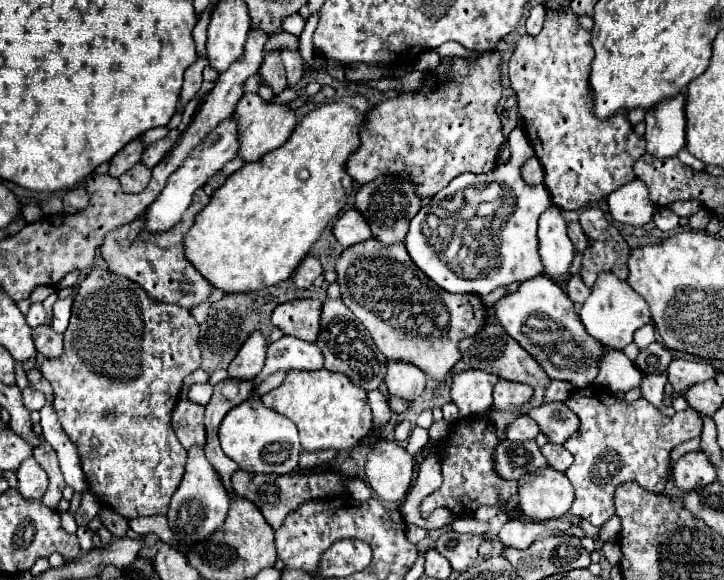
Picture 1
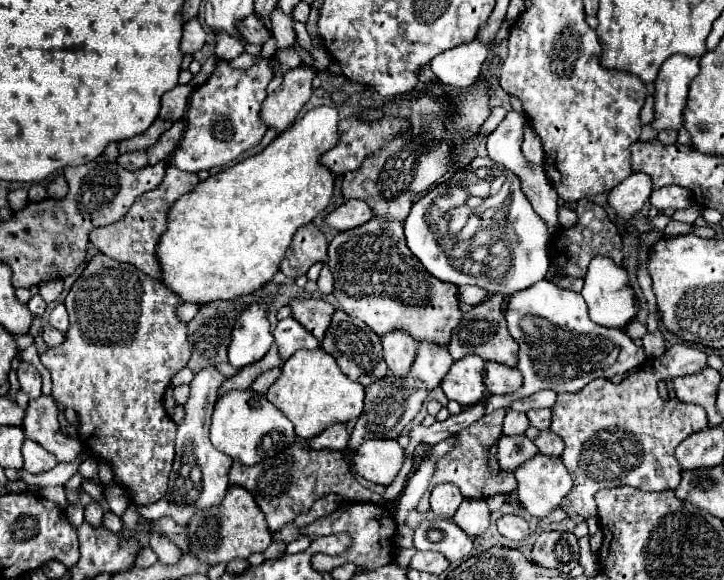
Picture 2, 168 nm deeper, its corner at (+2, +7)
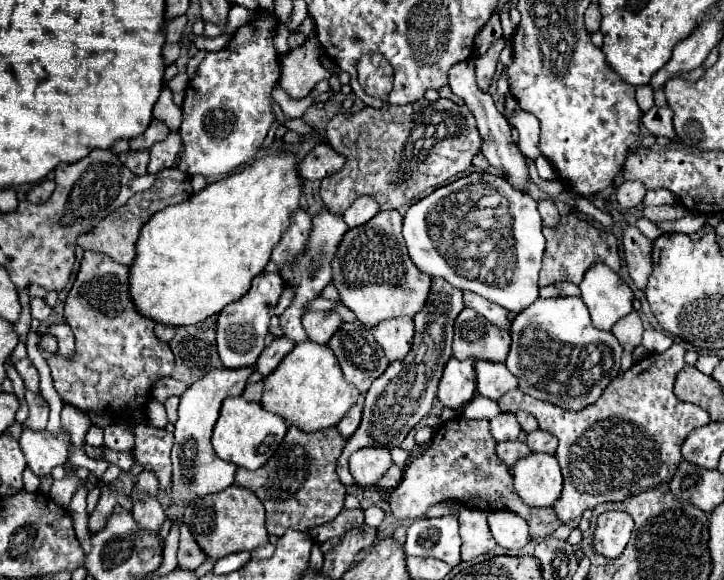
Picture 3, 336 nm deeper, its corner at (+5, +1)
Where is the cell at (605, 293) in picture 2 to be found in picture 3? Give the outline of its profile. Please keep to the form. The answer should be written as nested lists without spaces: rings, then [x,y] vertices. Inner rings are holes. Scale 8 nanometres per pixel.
[[[605,264],[591,266],[579,288],[593,326],[599,330],[611,330],[615,322],[633,310],[633,290]]]

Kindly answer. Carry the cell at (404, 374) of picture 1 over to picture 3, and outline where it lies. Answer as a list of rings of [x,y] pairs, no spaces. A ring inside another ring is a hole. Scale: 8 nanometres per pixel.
[[[393,318],[383,320],[375,328],[371,328],[371,334],[385,350],[385,356],[389,362],[403,360],[411,350],[413,340],[413,320],[411,318]]]

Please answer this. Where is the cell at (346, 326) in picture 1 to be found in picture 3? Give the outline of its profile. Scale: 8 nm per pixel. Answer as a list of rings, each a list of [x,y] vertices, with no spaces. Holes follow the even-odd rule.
[[[343,322],[327,346],[337,356],[345,380],[357,386],[361,394],[365,394],[373,380],[379,378],[389,366],[389,360],[375,342],[371,330],[359,324]]]

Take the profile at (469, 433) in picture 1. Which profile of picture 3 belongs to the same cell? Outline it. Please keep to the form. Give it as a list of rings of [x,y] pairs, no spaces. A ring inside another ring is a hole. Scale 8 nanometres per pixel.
[[[457,416],[449,422],[443,422],[427,452],[415,458],[403,474],[401,484],[391,492],[389,504],[391,512],[399,520],[419,520],[425,518],[427,510],[443,500],[455,500],[463,506],[471,506],[477,510],[511,510],[525,518],[531,530],[531,538],[545,538],[553,534],[561,522],[553,508],[531,508],[521,502],[517,492],[513,490],[513,476],[503,466],[503,462],[495,454],[495,438],[489,432],[489,420],[465,420]]]

